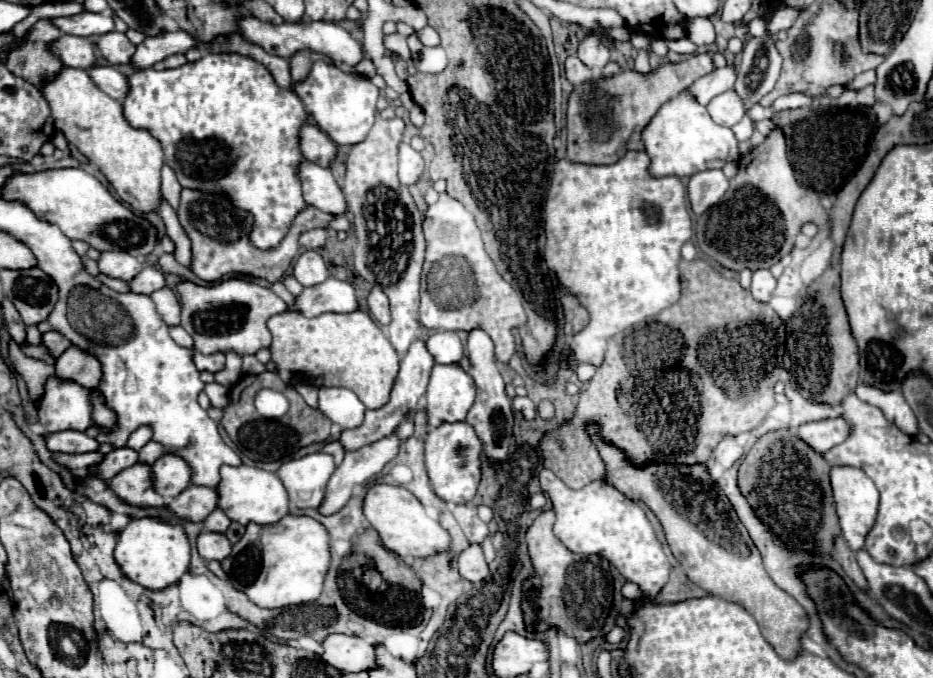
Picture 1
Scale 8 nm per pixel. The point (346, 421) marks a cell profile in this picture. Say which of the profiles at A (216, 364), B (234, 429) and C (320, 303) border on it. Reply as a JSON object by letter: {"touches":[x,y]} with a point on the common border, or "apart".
{"A":"apart","B":{"touches":[326,416]},"C":"apart"}

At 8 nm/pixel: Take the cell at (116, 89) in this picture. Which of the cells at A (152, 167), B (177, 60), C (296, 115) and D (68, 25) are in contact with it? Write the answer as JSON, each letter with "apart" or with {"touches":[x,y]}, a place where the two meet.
{"A":{"touches":[102,89]},"B":"apart","C":{"touches":[129,89]},"D":"apart"}

